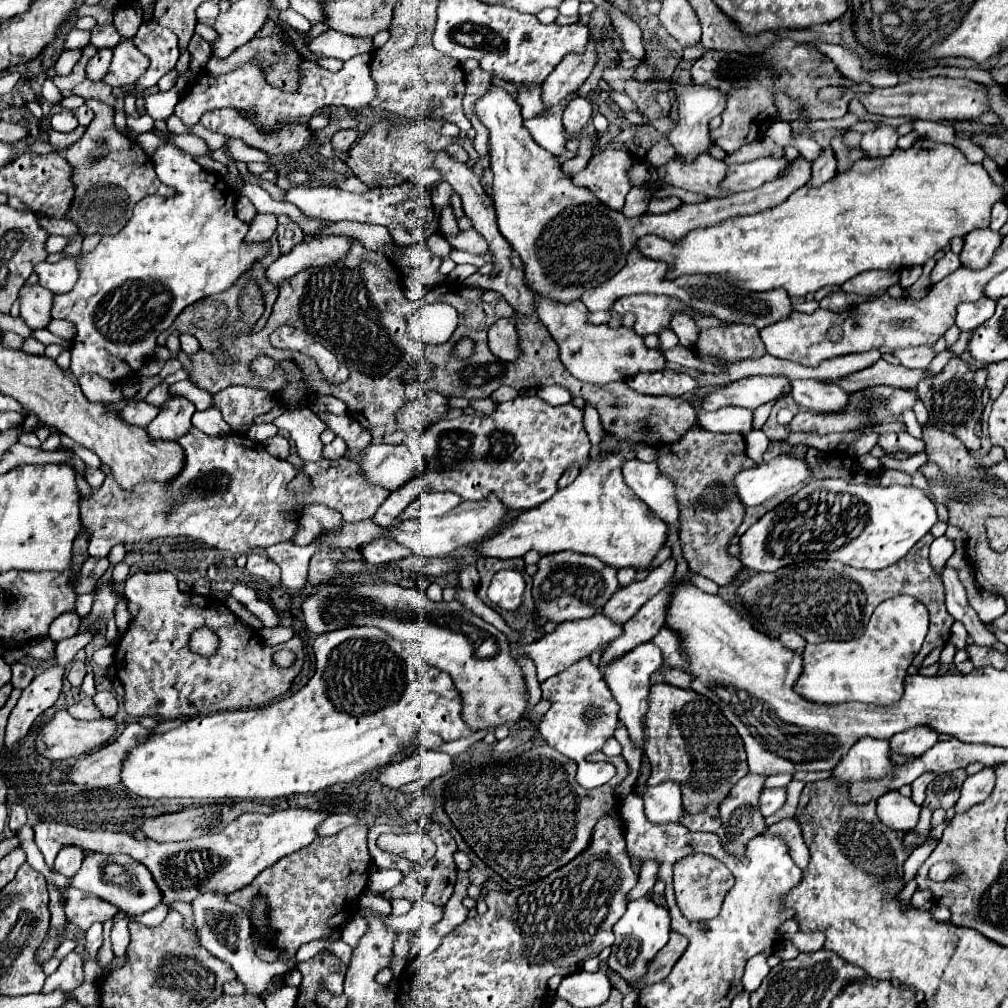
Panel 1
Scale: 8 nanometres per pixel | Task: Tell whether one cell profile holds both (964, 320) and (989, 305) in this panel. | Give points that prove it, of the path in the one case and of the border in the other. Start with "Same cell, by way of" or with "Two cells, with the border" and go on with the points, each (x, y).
Same cell, by way of (977, 318)

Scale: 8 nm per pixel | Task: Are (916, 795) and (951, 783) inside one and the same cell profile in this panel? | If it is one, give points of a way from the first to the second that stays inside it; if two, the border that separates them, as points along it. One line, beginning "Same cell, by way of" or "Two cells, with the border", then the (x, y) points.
Two cells, with the border (922, 807), (926, 798), (927, 786), (936, 778), (936, 775)

